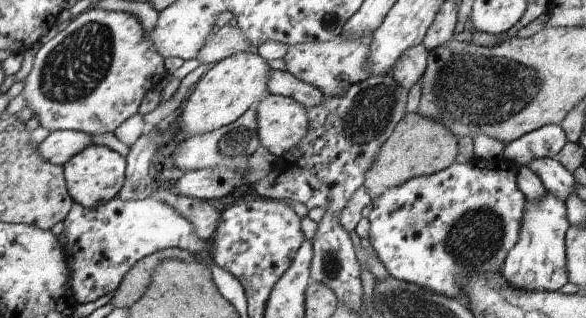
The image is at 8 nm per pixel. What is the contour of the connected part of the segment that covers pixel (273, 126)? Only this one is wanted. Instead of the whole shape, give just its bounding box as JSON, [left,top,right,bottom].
[255,94,310,158]

